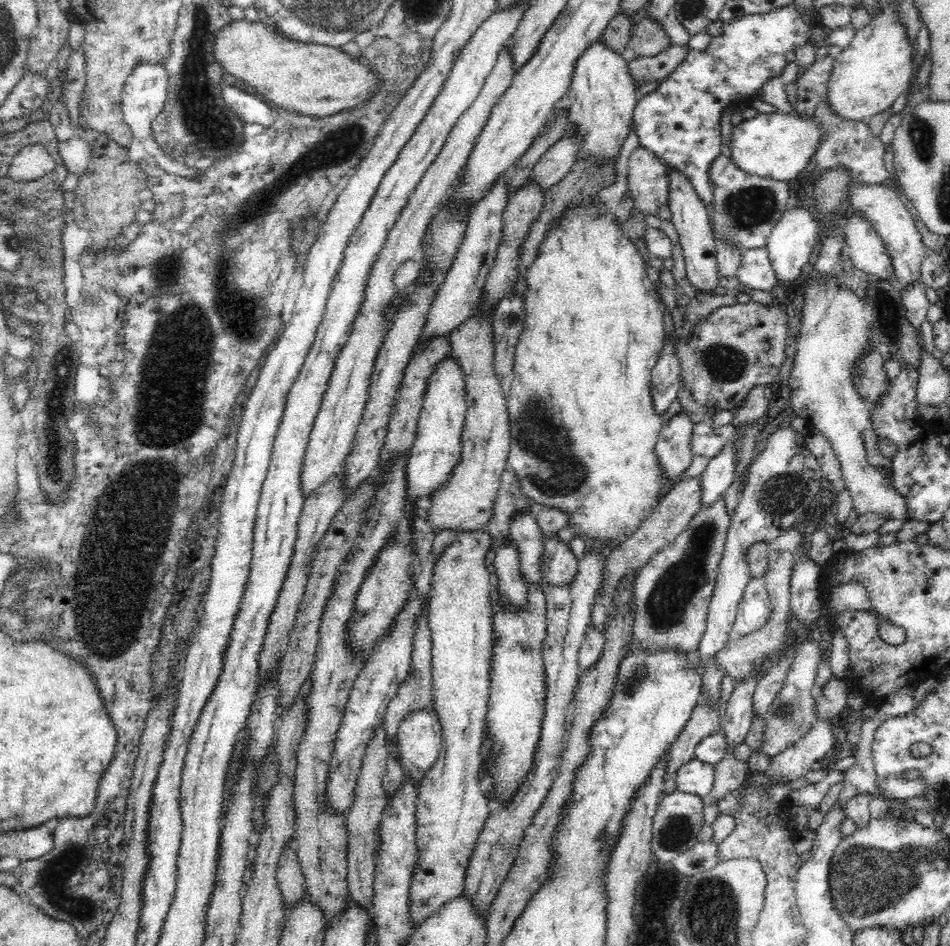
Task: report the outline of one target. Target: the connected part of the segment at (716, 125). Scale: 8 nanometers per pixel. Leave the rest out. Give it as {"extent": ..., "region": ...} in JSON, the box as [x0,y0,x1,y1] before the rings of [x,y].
{"extent":[633,5,810,208],"region":[[[784,5],[782,8],[772,9],[770,12],[764,14],[751,14],[740,16],[738,21],[732,23],[724,23],[722,33],[712,38],[705,50],[688,49],[684,60],[662,81],[659,82],[658,88],[646,96],[639,97],[637,105],[634,109],[633,123],[635,124],[636,132],[639,138],[639,146],[648,149],[653,152],[658,158],[666,161],[670,168],[678,169],[678,171],[684,173],[688,177],[688,181],[692,183],[694,191],[698,193],[698,197],[702,199],[702,203],[708,208],[711,205],[712,200],[712,183],[708,178],[708,167],[712,164],[712,161],[720,153],[724,152],[722,138],[720,136],[720,114],[724,108],[732,106],[732,102],[740,102],[740,96],[742,98],[754,97],[758,90],[775,76],[780,76],[784,67],[788,63],[786,61],[786,52],[793,50],[796,52],[803,44],[808,43],[808,36],[810,36],[810,29],[806,25],[806,19],[799,11],[796,11],[795,5]]]}

